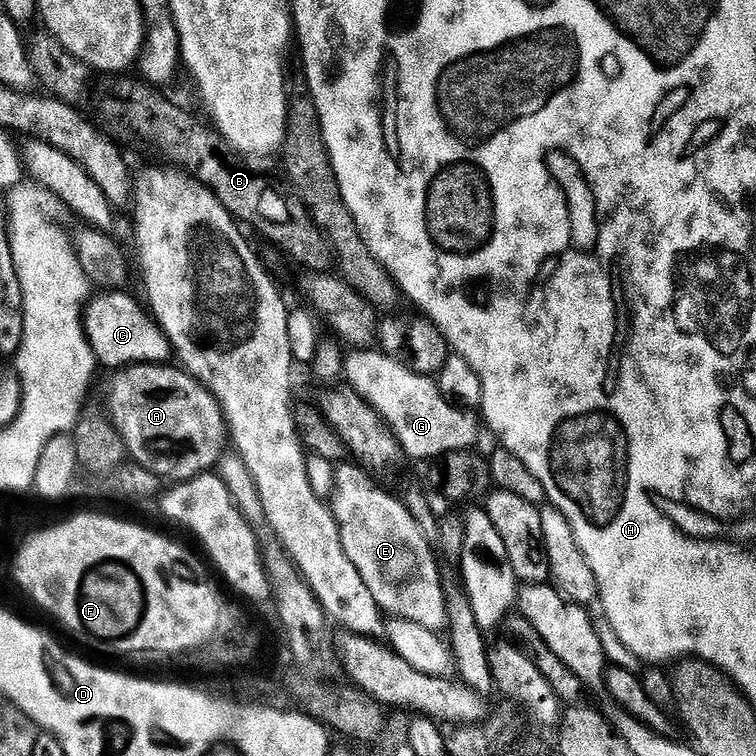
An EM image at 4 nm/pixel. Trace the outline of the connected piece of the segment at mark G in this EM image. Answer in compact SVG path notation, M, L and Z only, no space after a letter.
M356 350L343 364L343 375L350 388L379 414L396 436L405 457L431 461L436 454L475 449L482 432L477 413L457 406L440 392L437 381L410 370L384 351Z

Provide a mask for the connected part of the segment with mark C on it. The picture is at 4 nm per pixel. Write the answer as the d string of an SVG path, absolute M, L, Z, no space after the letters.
M127 291L101 292L104 292L101 296L93 295L84 309L84 333L88 335L97 365L119 370L130 364L168 364L174 356L172 342L145 307L131 300Z

